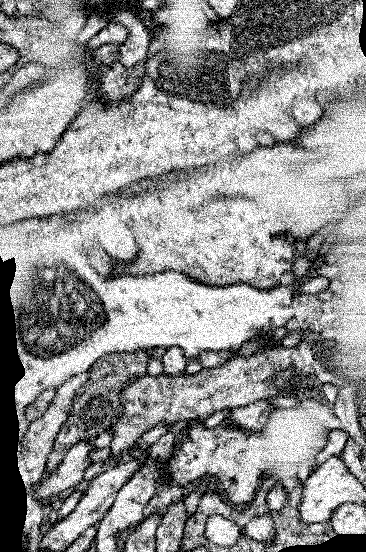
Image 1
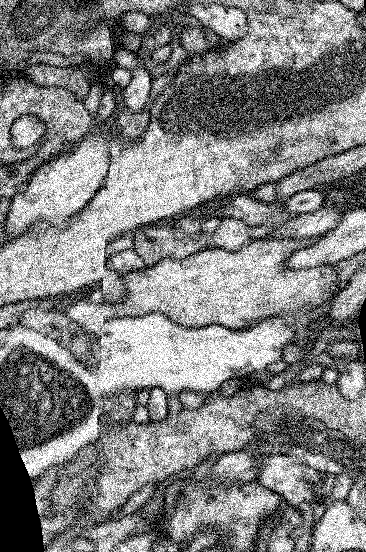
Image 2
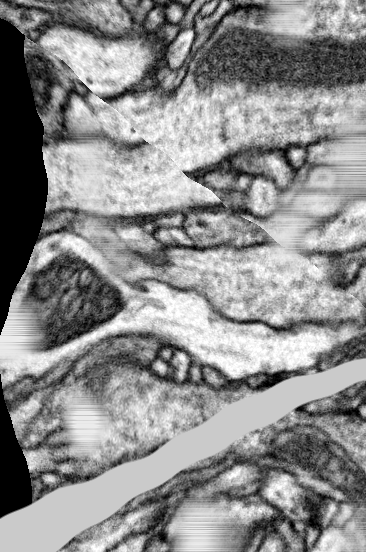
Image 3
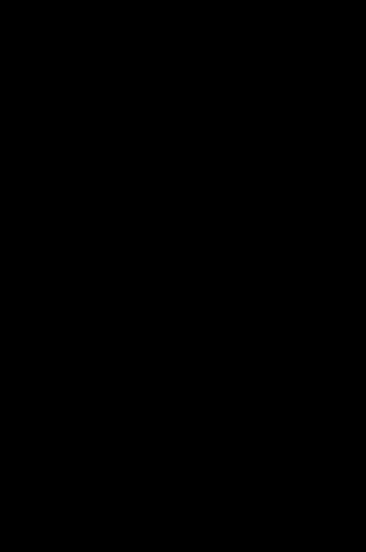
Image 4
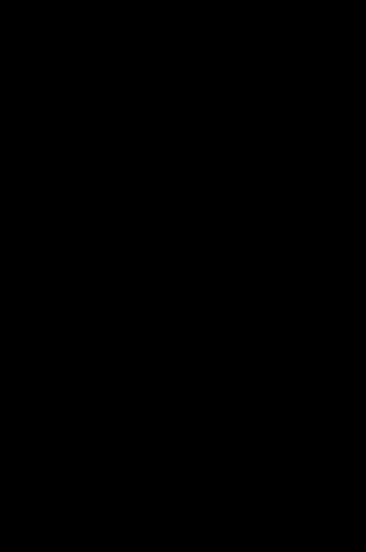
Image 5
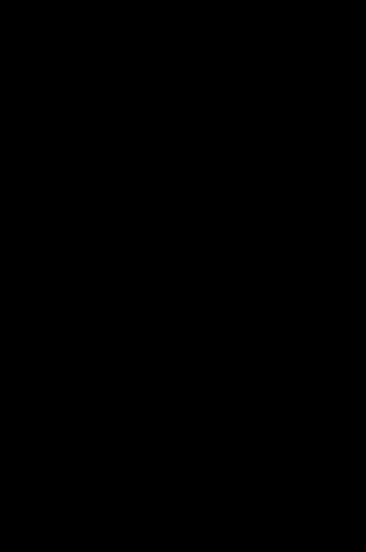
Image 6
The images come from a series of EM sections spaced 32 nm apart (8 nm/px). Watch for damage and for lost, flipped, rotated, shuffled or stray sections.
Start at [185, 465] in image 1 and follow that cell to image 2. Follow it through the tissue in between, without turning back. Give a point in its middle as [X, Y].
[238, 510]

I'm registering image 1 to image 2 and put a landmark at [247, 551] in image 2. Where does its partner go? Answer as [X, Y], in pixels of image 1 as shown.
[247, 498]

